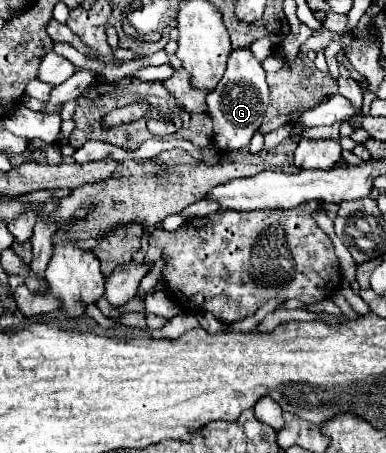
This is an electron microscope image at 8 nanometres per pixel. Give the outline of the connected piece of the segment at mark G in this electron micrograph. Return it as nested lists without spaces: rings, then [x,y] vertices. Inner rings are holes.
[[[238,47],[228,57],[227,68],[220,83],[206,97],[208,113],[214,121],[214,143],[220,149],[242,149],[248,147],[252,135],[260,129],[264,113],[270,105],[270,87],[266,83],[266,72],[260,61],[252,55],[250,47]]]

